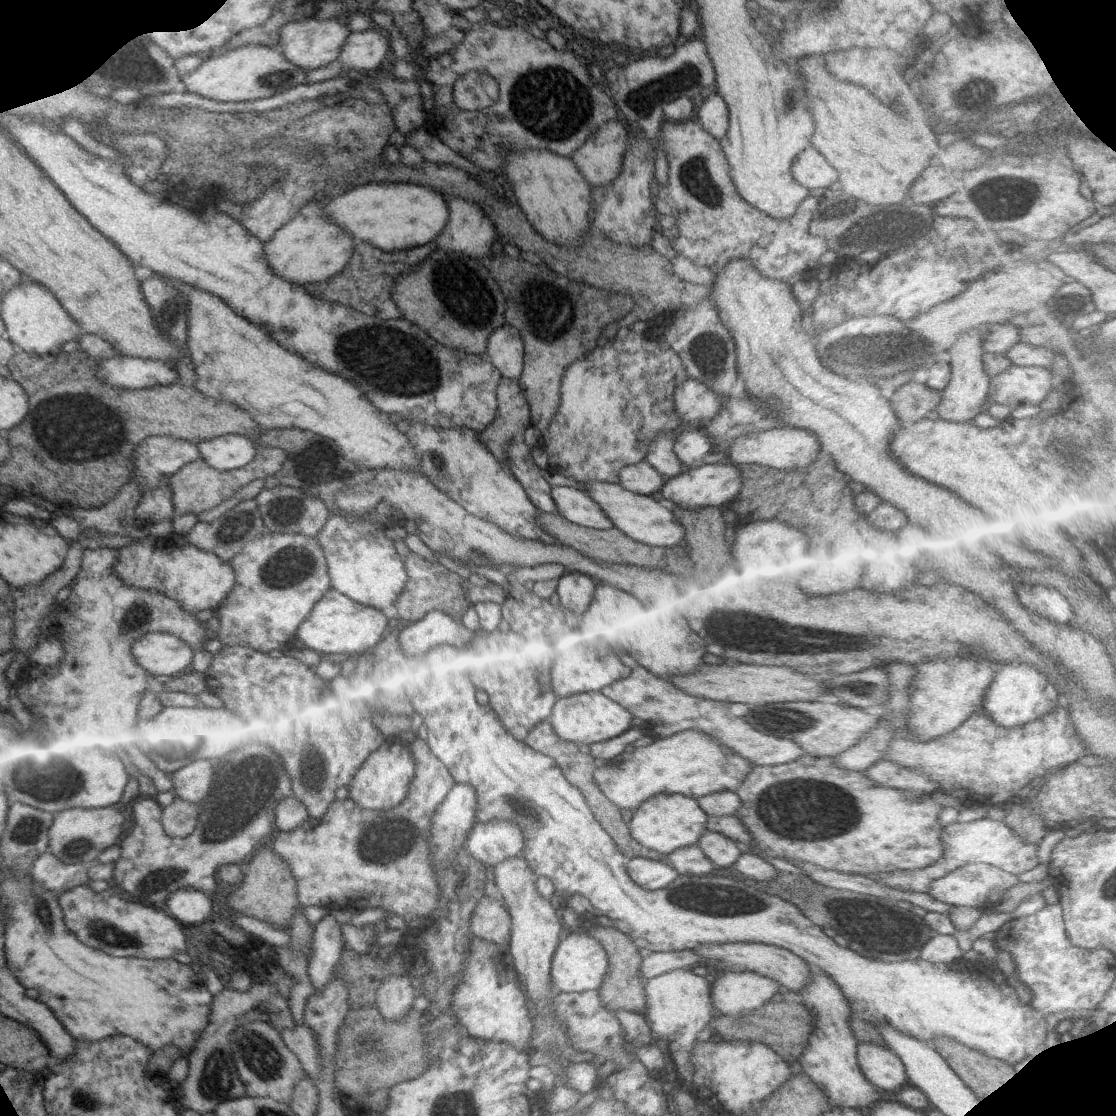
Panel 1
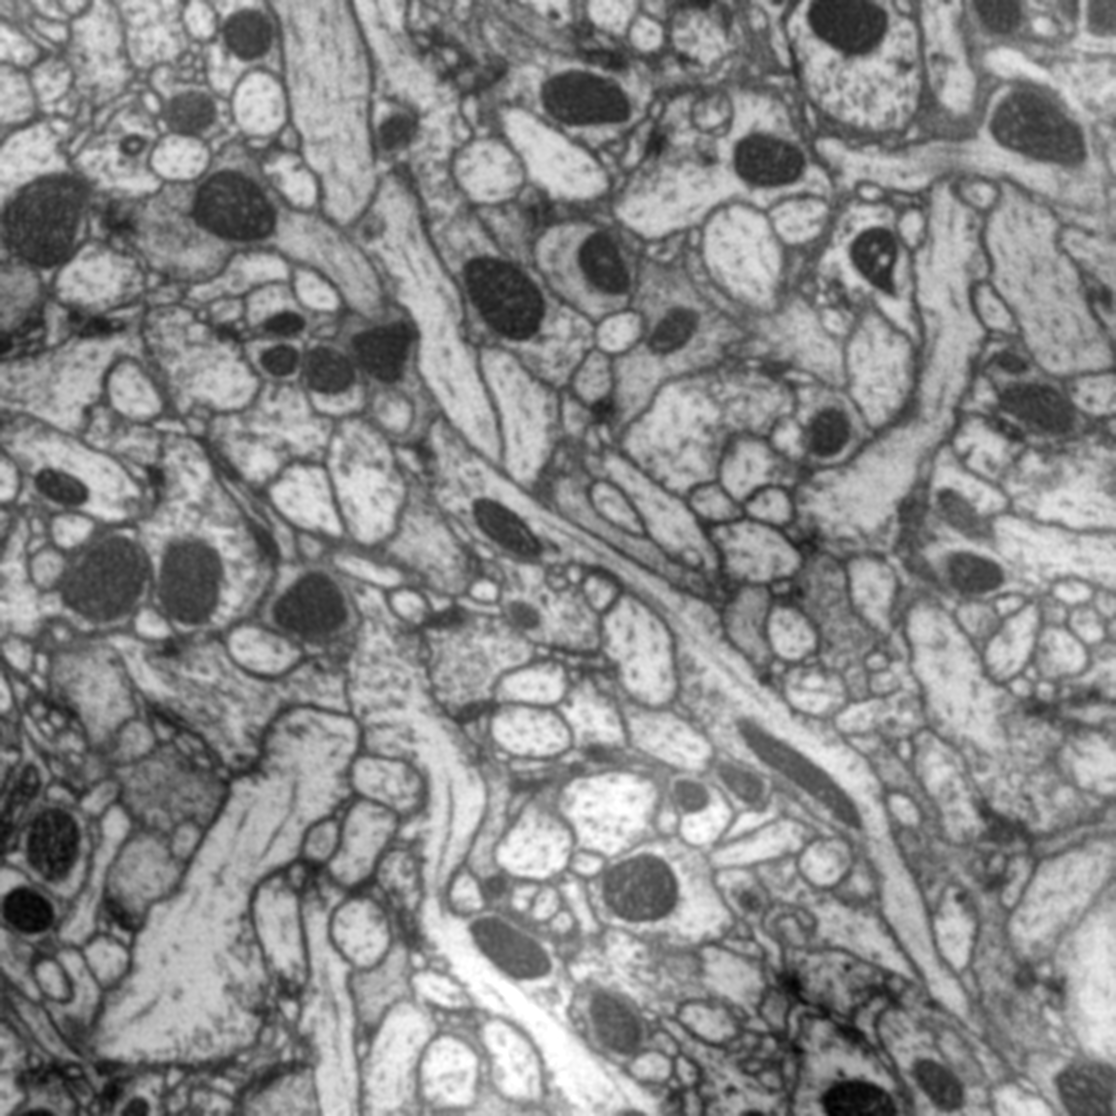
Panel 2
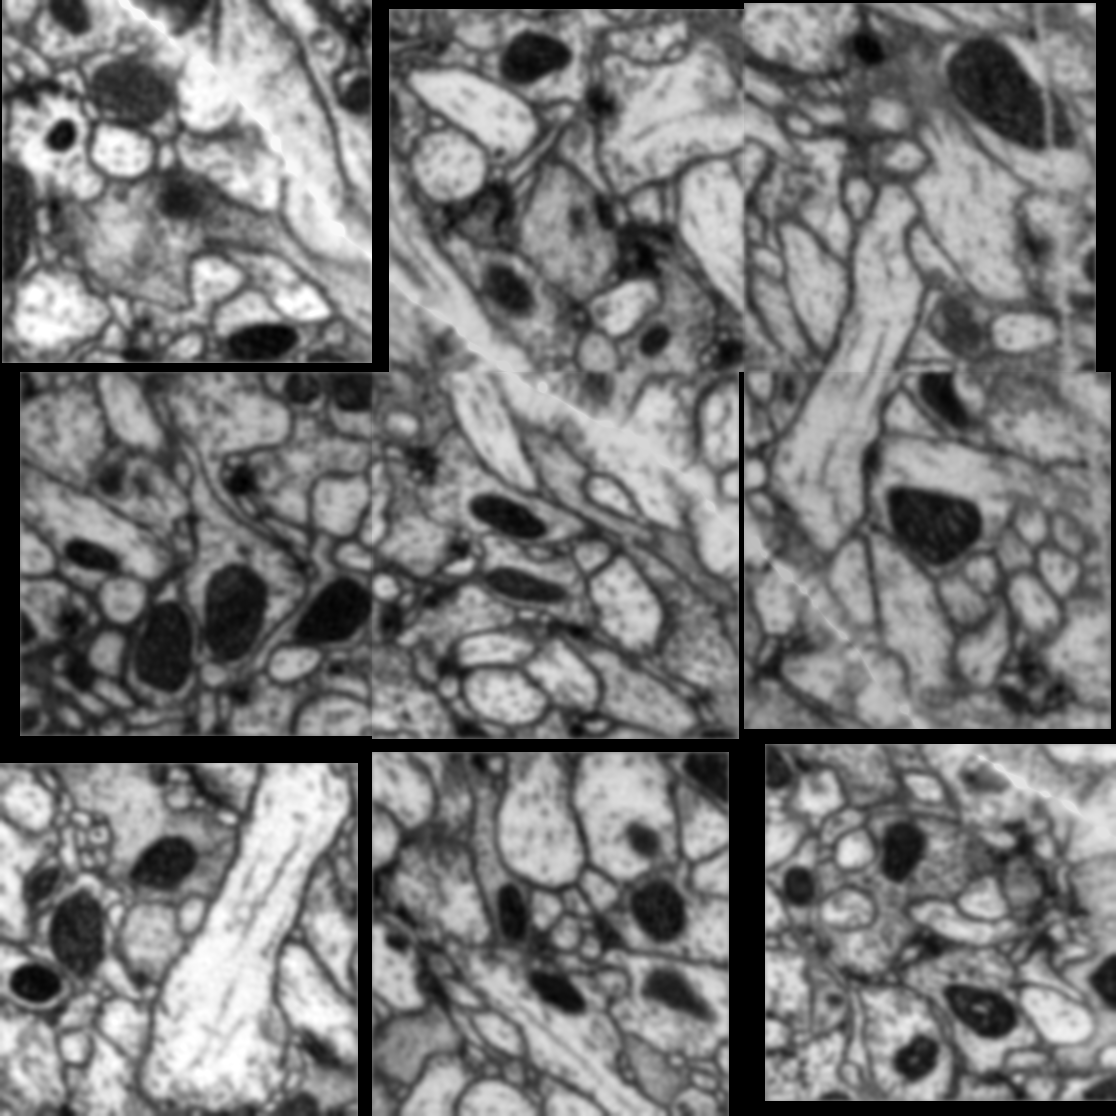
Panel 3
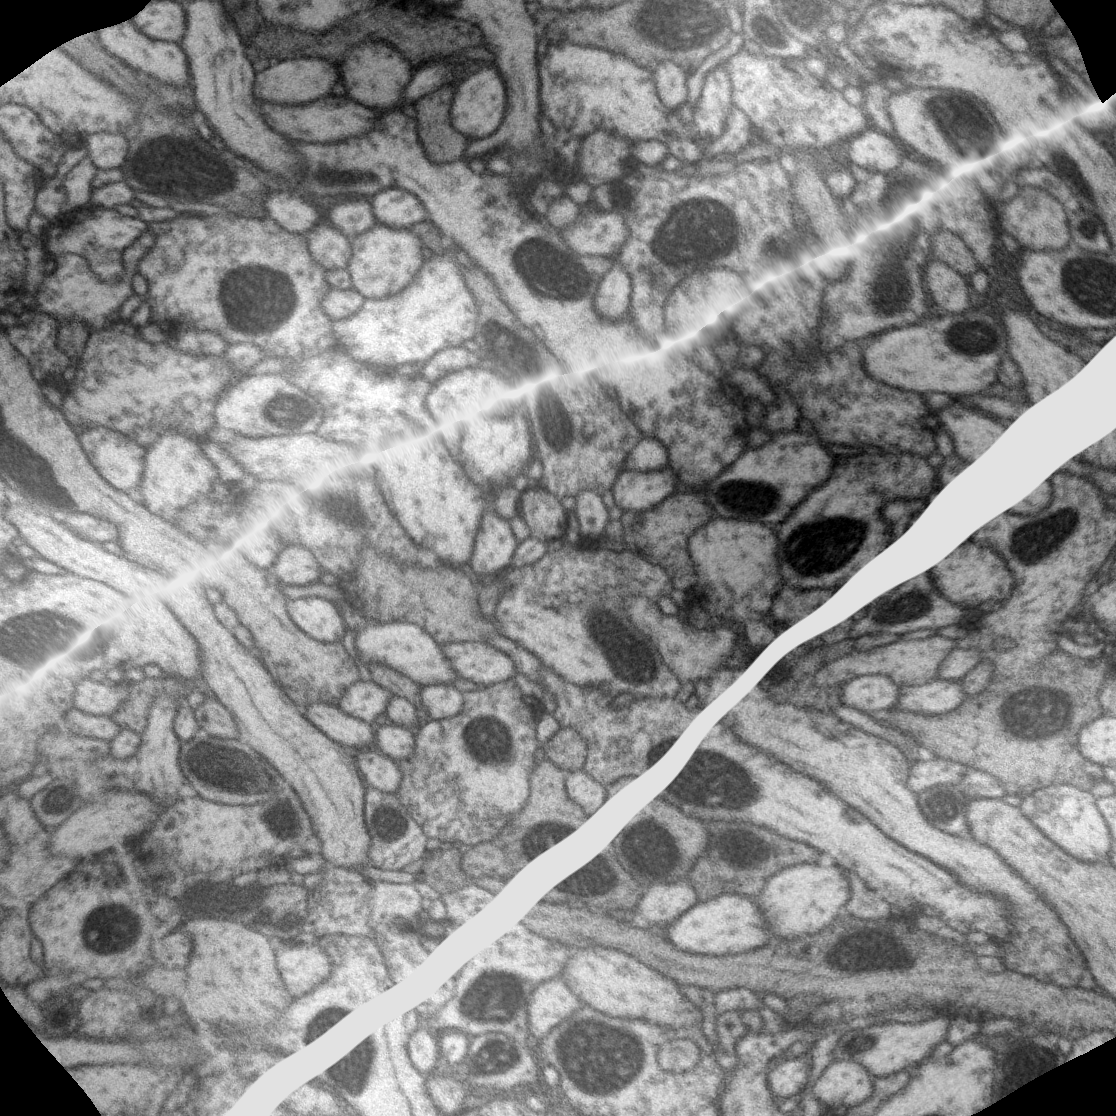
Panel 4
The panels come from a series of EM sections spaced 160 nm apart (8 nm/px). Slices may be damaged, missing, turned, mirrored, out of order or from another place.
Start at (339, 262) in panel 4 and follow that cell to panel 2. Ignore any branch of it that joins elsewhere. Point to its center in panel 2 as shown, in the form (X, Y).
(546, 904)

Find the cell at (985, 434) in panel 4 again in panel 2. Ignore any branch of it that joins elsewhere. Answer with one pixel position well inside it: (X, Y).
(134, 395)

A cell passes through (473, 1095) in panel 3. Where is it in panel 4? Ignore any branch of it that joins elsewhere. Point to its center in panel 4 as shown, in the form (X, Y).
(291, 81)

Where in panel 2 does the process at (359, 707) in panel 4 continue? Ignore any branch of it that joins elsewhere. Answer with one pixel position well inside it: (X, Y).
(752, 553)

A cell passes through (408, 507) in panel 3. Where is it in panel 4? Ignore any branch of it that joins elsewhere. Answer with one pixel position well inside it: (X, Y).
(661, 535)

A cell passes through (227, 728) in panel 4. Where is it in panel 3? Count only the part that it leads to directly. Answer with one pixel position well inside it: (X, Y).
(967, 607)

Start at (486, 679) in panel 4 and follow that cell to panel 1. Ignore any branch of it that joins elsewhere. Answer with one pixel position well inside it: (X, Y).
(579, 507)

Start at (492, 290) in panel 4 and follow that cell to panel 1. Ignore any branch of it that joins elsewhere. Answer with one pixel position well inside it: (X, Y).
(577, 767)

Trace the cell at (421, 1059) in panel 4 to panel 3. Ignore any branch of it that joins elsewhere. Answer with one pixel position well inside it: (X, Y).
(859, 193)

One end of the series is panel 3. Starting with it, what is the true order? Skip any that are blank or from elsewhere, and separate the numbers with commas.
3, 2, 1, 4

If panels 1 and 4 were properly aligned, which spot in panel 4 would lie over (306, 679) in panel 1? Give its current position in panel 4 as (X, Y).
(827, 416)

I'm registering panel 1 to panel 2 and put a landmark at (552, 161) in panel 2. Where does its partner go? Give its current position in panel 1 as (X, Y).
(348, 214)

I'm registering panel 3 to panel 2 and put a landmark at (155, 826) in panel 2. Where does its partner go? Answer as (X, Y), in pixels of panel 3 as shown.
(178, 891)

